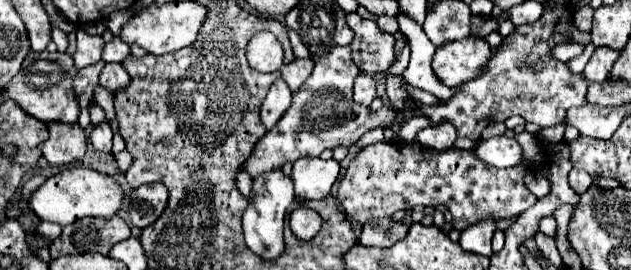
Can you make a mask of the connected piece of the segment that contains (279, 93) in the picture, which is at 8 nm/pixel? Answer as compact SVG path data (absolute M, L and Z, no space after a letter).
M277 78L277 82L273 82L273 86L269 88L269 94L261 108L261 120L267 130L271 130L281 120L287 106L291 104L291 92L287 88L289 86L285 86L283 78Z

